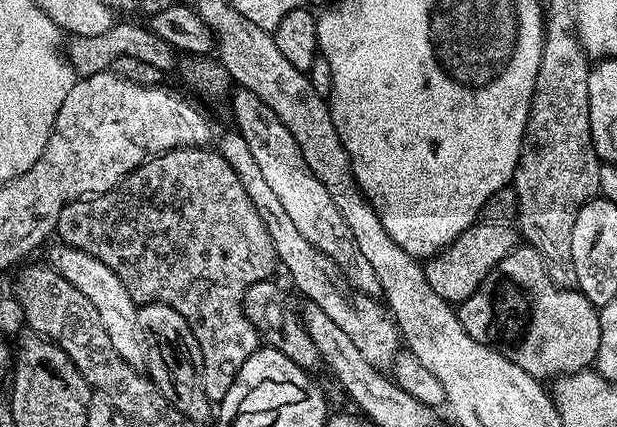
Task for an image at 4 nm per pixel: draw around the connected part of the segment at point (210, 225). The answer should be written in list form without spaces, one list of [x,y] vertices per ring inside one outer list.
[[[207,147],[170,149],[168,153],[162,153],[159,157],[154,157],[152,161],[147,161],[136,167],[116,189],[110,189],[109,192],[101,193],[97,197],[70,201],[57,219],[55,233],[57,237],[60,237],[58,240],[62,244],[85,251],[89,255],[93,255],[93,259],[101,259],[101,263],[105,263],[105,267],[109,267],[109,271],[113,271],[113,275],[117,275],[117,279],[121,279],[121,283],[125,283],[125,291],[129,291],[129,295],[135,300],[136,306],[156,304],[173,307],[173,311],[177,311],[177,315],[181,315],[185,319],[185,323],[189,323],[189,327],[199,344],[201,376],[205,395],[209,395],[209,399],[213,403],[225,399],[225,391],[229,391],[229,387],[233,387],[233,379],[237,375],[237,371],[241,371],[245,359],[249,359],[249,355],[253,355],[261,347],[259,332],[255,330],[253,323],[247,318],[247,312],[243,309],[243,300],[249,291],[249,287],[276,276],[274,273],[275,269],[277,270],[277,258],[273,239],[269,237],[269,231],[265,227],[261,215],[257,213],[253,199],[249,199],[249,195],[245,193],[245,187],[240,183],[237,171],[233,171],[233,167],[229,167],[229,163],[219,152],[212,151]]]

